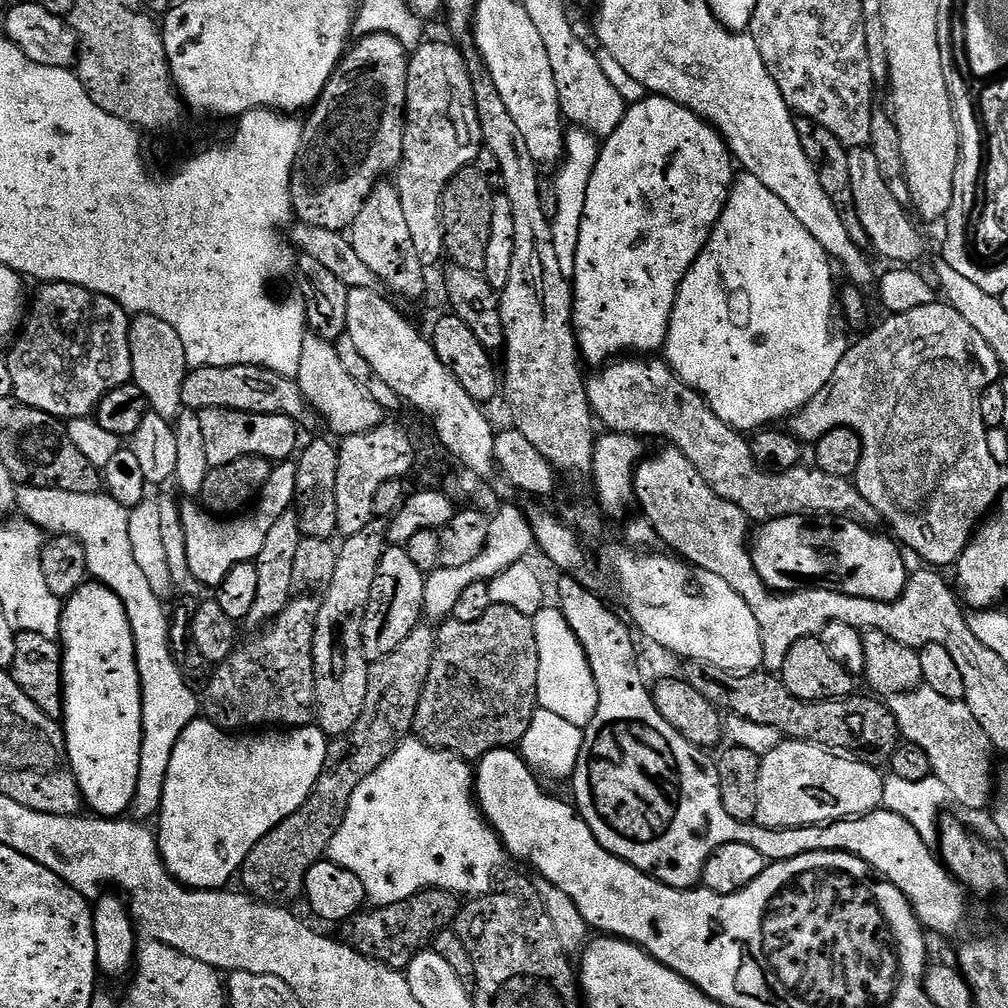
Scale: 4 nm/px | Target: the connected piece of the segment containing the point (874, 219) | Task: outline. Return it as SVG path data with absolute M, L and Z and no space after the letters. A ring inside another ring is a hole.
M871 147L847 149L850 166L850 185L854 194L854 206L857 210L858 222L865 237L876 247L880 256L893 260L896 266L912 266L923 261L924 244L920 241L920 232L908 221L904 213L905 205L890 194L890 186L886 178L882 178L882 170L878 170L878 158L874 158Z

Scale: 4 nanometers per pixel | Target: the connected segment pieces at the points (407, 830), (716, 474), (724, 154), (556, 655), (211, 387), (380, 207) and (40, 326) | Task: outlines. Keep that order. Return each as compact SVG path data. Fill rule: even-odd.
M415 738L405 739L392 751L392 756L386 758L382 762L382 766L378 766L378 770L374 770L374 774L370 774L370 778L366 778L366 782L362 782L362 786L358 786L358 790L354 790L354 794L350 798L350 806L346 810L346 818L342 822L342 826L338 826L326 856L333 864L350 870L350 874L358 874L358 882L362 882L368 900L376 906L381 904L403 905L405 902L419 897L420 893L425 890L451 892L460 898L484 896L493 891L492 879L495 878L500 863L506 860L506 853L503 844L500 843L500 837L496 835L492 825L485 820L484 813L480 811L474 799L473 765L469 761L461 760L453 752L443 752L441 748L432 748Z
M620 358L593 371L596 373L587 377L588 401L592 407L592 415L601 425L605 424L608 432L626 432L629 436L658 436L666 439L664 441L686 454L686 458L690 458L694 470L698 470L698 474L706 478L714 494L726 498L726 502L734 502L734 506L738 506L738 510L742 510L749 521L767 522L783 516L827 514L831 517L842 516L855 520L857 524L865 526L881 523L878 510L874 510L874 506L870 506L870 502L862 498L851 479L826 474L815 466L809 467L810 469L801 466L777 473L764 471L758 466L758 462L754 462L751 443L736 429L722 422L722 418L714 414L714 410L703 396L695 392L689 384L682 382L663 359L656 359L660 358Z
M648 94L644 100L633 103L625 111L622 122L614 134L610 134L603 141L600 157L594 166L590 186L586 190L584 210L578 220L578 231L574 237L574 259L570 267L570 283L572 285L572 326L576 330L576 342L580 355L592 366L604 366L615 361L621 354L656 354L668 343L668 327L672 321L672 311L676 305L676 295L680 293L680 283L700 257L700 252L712 236L716 223L720 221L722 210L726 206L728 196L732 192L734 183L734 157L728 151L728 143L720 137L720 133L708 121L694 114L686 106L664 96Z
M556 606L541 608L532 625L538 642L537 705L566 718L567 722L572 722L578 728L587 728L598 710L598 686L574 630L570 630L564 613Z
M253 364L192 368L182 386L182 405L197 414L206 410L238 410L250 414L282 414L297 422L310 412L308 400L293 377Z
M381 182L372 187L362 210L358 210L358 218L354 218L350 239L355 253L374 272L379 283L389 288L387 291L393 297L405 296L408 300L416 300L423 294L426 265L414 251L414 242L410 239L402 211L402 198L395 183Z
M45 283L36 292L36 297L31 297L30 307L26 312L26 319L22 324L22 331L17 335L14 343L11 345L10 351L7 353L6 359L10 366L10 378L14 378L14 390L12 396L17 400L21 400L26 406L30 406L34 410L42 410L46 414L55 416L61 421L83 420L91 417L95 413L100 399L106 393L112 392L116 388L129 383L130 380L130 357L128 355L128 325L130 323L129 313L124 311L124 307L115 304L110 298L106 298L97 292L86 290L82 286L74 286L73 284L50 284Z

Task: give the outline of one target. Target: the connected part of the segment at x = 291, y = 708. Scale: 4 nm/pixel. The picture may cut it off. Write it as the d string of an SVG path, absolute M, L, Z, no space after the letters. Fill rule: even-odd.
M312 598L301 600L304 600L301 604L293 603L285 608L275 620L271 621L270 627L264 630L266 632L259 633L261 636L257 640L252 640L249 644L241 643L231 656L226 657L221 664L215 665L208 687L202 692L202 712L212 723L225 730L260 730L265 726L287 730L306 728L313 723L316 675L310 643L310 633L314 624L310 618L315 617L318 604Z

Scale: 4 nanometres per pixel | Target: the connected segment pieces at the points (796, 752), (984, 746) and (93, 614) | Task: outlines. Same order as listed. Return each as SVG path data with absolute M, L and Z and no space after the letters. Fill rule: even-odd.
M785 739L760 761L755 823L762 828L805 828L877 811L883 805L885 777L876 772L873 765L839 751Z
M921 686L912 692L887 697L888 708L896 719L901 737L915 744L930 758L932 775L946 786L949 797L961 804L961 809L978 811L987 809L994 796L994 749L986 730L974 718L963 699L951 700L938 694L938 690Z
M86 582L77 592L63 601L60 614L60 638L62 645L62 667L64 669L64 710L62 713L62 727L64 730L64 745L68 751L68 764L80 787L83 803L93 808L91 811L100 818L120 818L131 809L132 799L138 786L138 770L140 769L140 750L144 727L142 726L142 700L140 698L140 675L136 666L136 647L130 626L130 618L126 614L126 606L114 590L99 582Z

